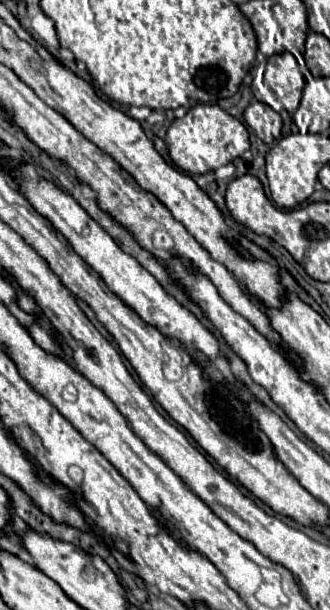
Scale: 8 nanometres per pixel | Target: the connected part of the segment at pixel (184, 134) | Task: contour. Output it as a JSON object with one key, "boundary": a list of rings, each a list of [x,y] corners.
{"boundary":[[[197,104],[167,129],[167,151],[177,167],[189,175],[215,171],[249,149],[249,133],[241,121],[231,117],[218,104]]]}

